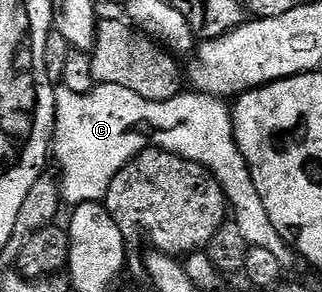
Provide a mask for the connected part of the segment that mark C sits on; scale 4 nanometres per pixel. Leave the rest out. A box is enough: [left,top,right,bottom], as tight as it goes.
[53,84,297,267]

